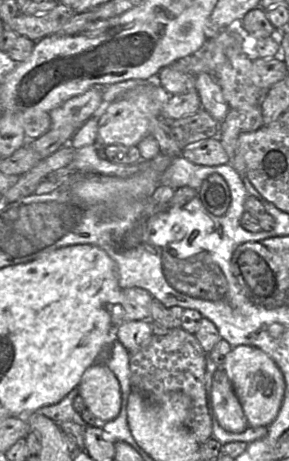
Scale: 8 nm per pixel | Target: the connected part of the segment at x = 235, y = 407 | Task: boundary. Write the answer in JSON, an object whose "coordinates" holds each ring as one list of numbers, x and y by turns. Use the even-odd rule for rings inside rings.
{"coordinates":[[217,368,212,380,212,404,219,425,231,433,249,427,242,405,223,368]]}

